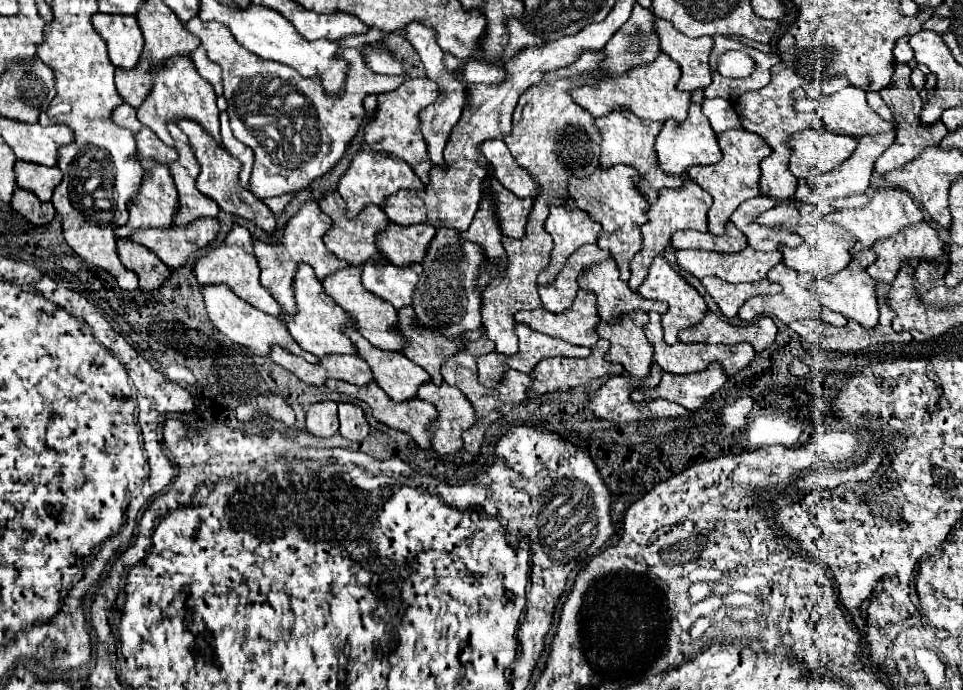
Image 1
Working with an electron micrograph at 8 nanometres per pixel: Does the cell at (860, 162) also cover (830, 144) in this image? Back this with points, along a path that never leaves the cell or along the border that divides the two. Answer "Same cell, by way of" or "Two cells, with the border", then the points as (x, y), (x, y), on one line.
Two cells, with the border (798, 178), (816, 177), (836, 169), (843, 161), (848, 160), (852, 156), (853, 151), (857, 148), (858, 138)

